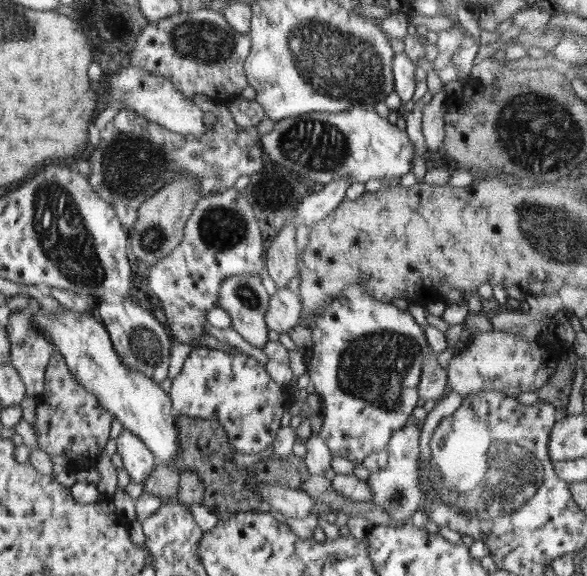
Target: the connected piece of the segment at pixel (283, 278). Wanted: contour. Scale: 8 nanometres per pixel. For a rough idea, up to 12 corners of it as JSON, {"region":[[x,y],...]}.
{"region":[[286,224],[265,254],[277,289],[298,274],[296,228]]}

